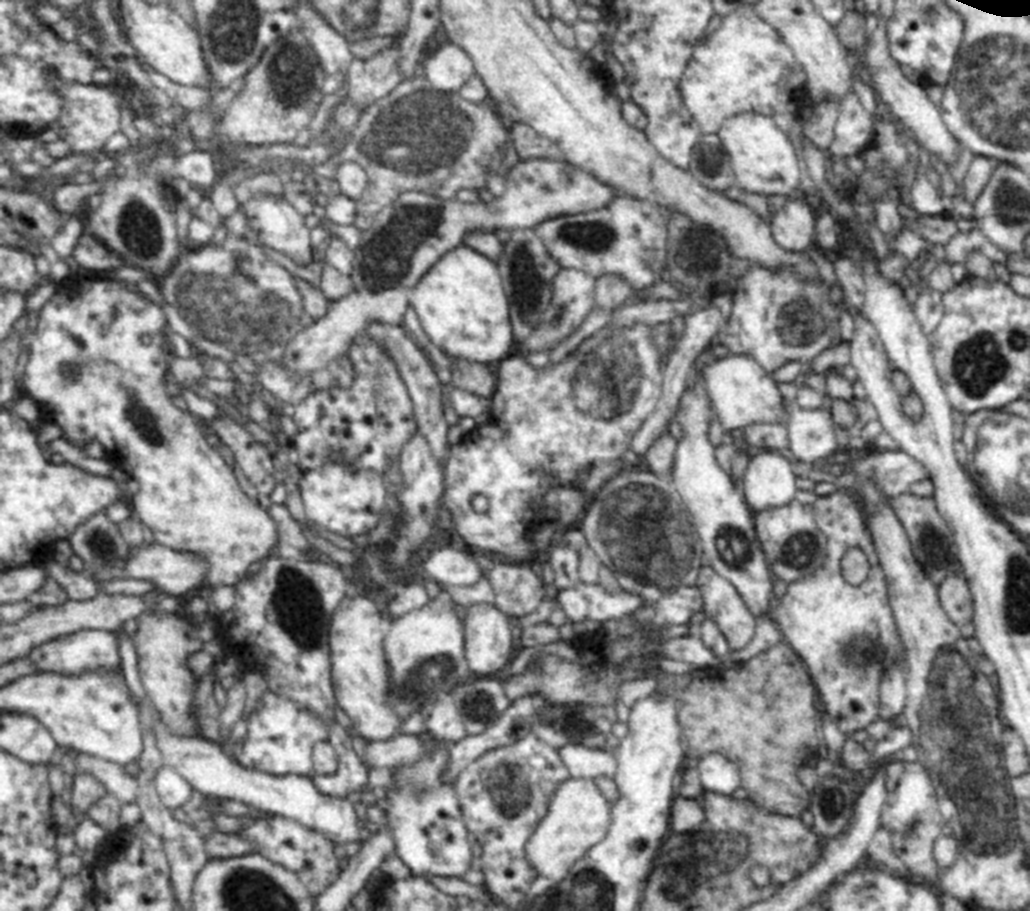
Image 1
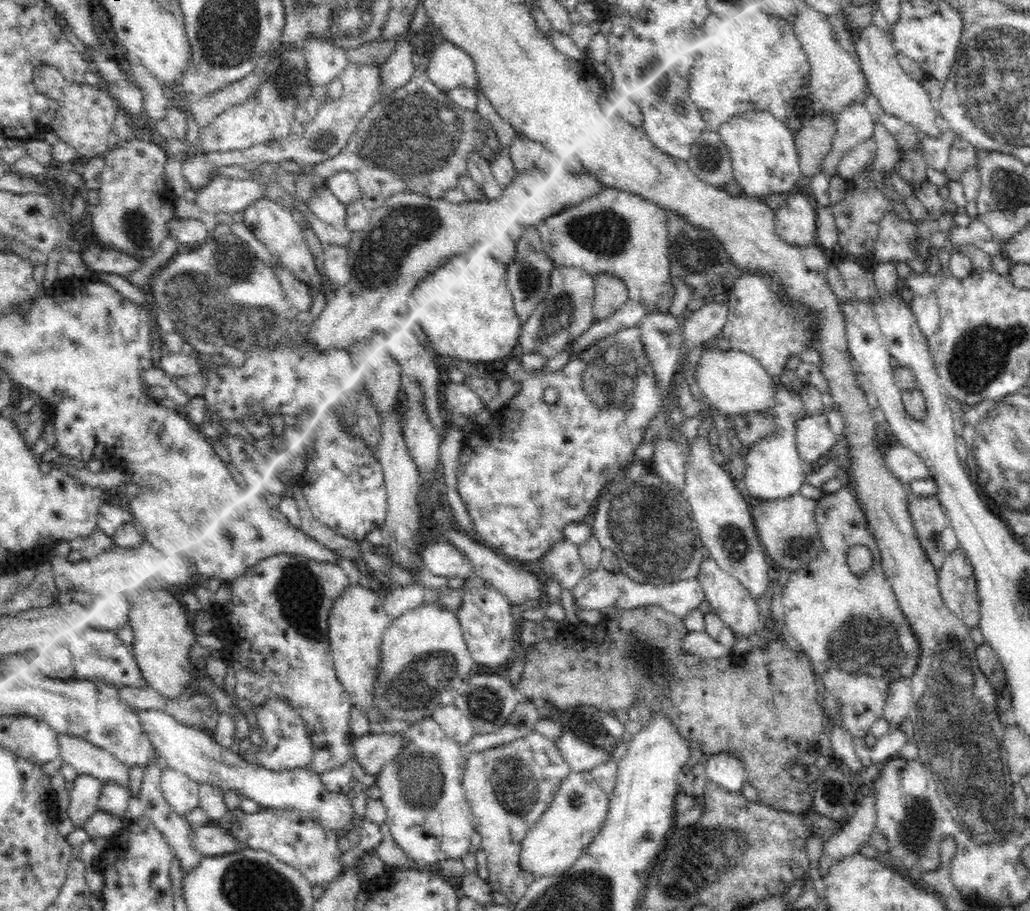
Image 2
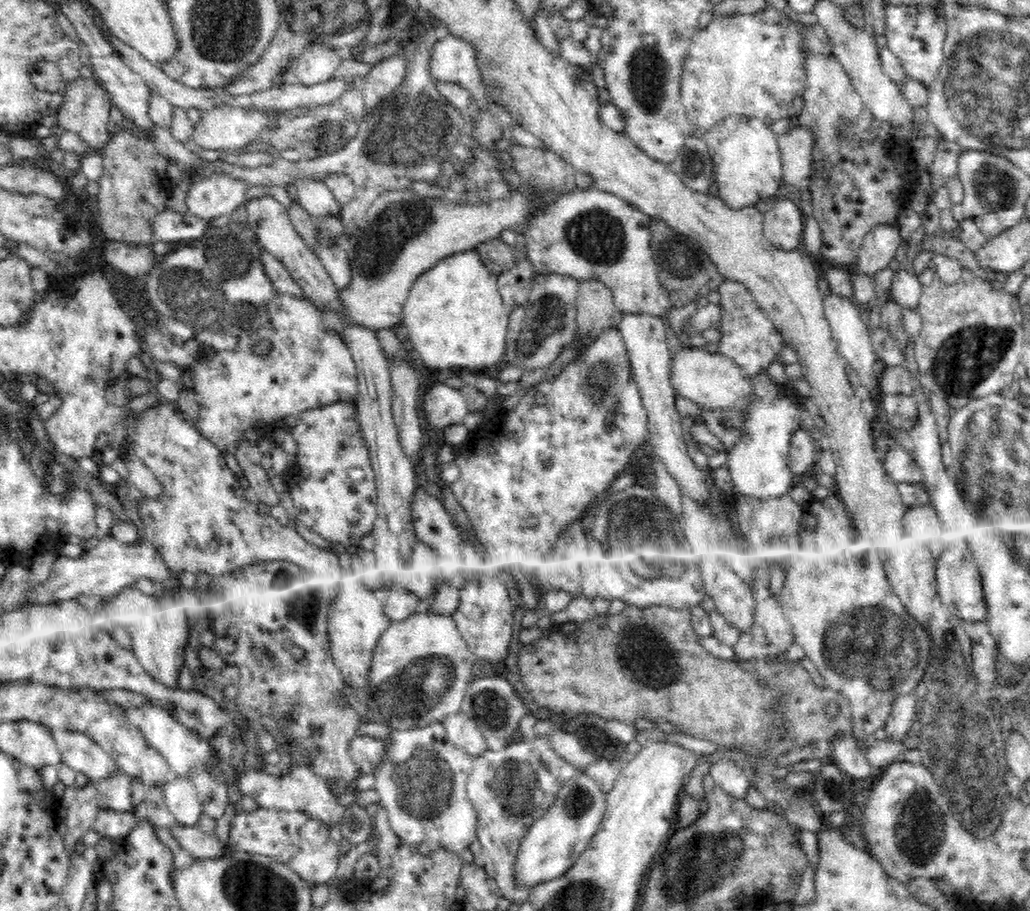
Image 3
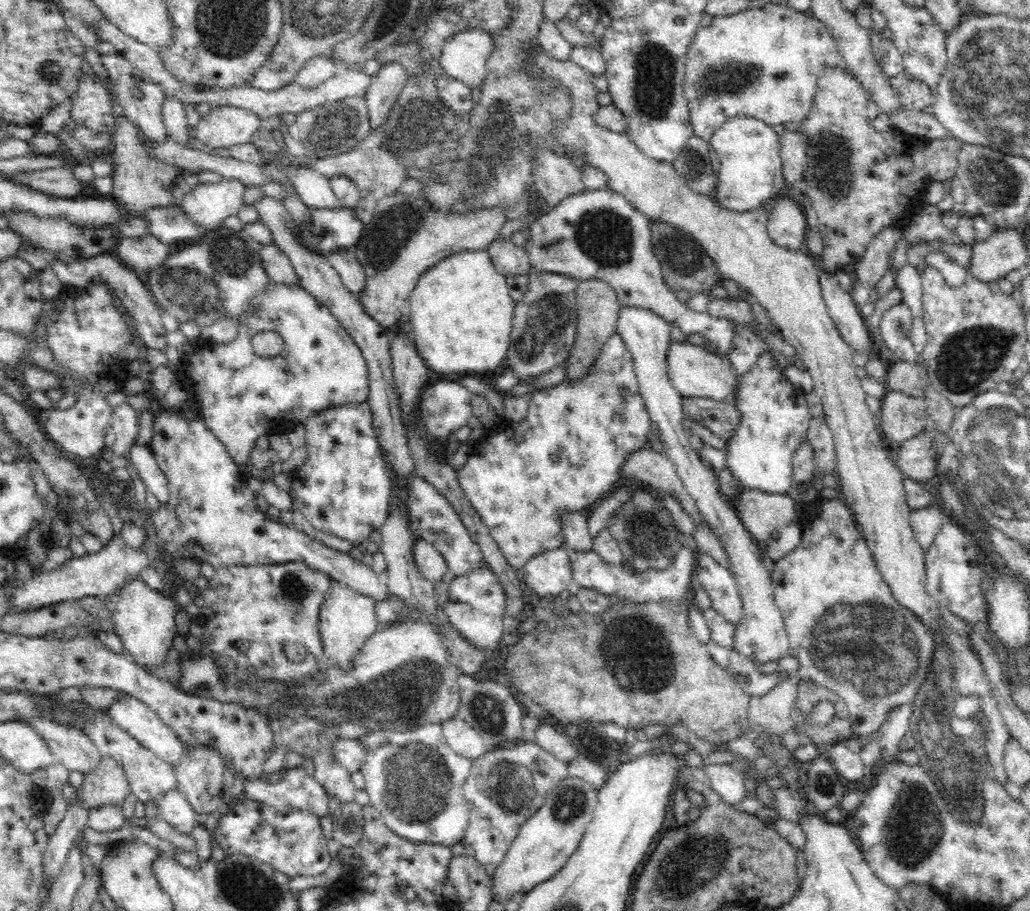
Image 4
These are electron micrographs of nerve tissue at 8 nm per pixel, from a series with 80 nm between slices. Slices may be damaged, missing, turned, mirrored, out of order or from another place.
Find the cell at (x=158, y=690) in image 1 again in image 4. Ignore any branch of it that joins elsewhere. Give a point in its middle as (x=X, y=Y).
(x=145, y=620)

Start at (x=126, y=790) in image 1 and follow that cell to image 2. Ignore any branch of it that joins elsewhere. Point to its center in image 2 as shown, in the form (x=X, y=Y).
(x=86, y=758)

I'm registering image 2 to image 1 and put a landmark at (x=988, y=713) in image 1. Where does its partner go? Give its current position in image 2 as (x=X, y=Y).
(x=992, y=709)

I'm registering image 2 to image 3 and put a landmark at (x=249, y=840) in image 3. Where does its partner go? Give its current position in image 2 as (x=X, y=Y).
(x=247, y=837)

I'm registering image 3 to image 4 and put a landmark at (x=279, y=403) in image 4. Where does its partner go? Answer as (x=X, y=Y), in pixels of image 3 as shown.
(x=273, y=404)

